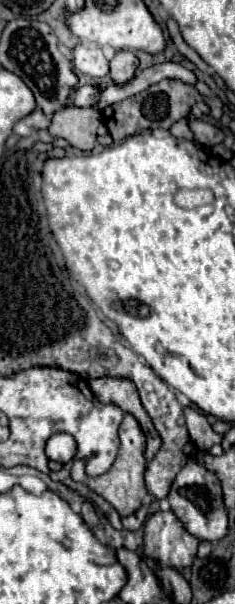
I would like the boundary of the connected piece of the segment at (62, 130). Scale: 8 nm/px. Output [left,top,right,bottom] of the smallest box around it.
[49,107,101,151]

